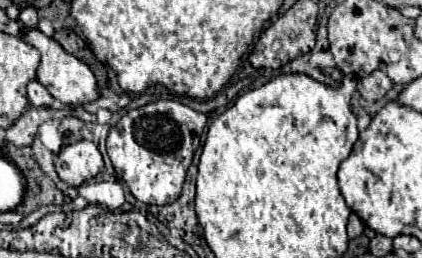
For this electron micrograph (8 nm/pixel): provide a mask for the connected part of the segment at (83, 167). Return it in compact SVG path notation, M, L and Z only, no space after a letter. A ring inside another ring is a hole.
M92 141L64 145L56 153L54 165L58 177L70 187L80 187L84 181L94 179L104 169L102 155Z

